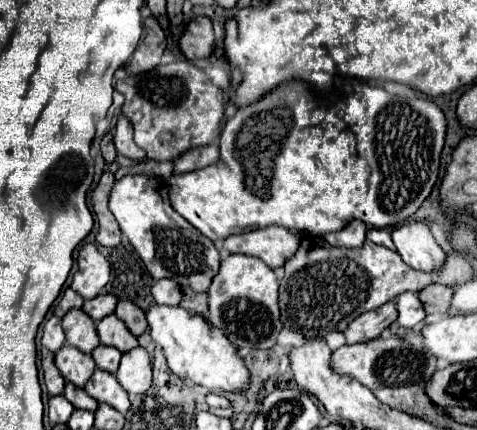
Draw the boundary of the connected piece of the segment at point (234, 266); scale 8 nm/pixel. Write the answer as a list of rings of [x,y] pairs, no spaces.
[[[244,254],[222,258],[220,270],[208,290],[208,322],[226,332],[226,338],[236,346],[272,348],[282,330],[278,310],[278,280],[276,274],[260,260]]]

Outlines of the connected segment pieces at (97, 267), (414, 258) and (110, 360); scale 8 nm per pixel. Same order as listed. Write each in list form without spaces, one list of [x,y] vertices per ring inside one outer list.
[[[84,244],[78,252],[78,272],[72,278],[72,288],[84,298],[90,300],[108,284],[110,268],[106,258],[98,252],[94,244]]]
[[[408,222],[394,228],[392,242],[402,260],[416,270],[440,272],[446,264],[446,252],[424,222]]]
[[[98,346],[98,348],[92,352],[92,358],[94,358],[96,366],[98,366],[100,370],[110,372],[110,374],[116,374],[118,364],[120,364],[120,356],[122,356],[122,352],[118,352],[116,348],[110,348],[110,346]]]

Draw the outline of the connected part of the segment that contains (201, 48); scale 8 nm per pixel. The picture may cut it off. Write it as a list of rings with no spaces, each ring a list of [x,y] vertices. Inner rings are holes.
[[[198,16],[192,18],[182,36],[180,36],[180,50],[188,60],[198,60],[198,58],[208,58],[214,50],[214,30],[212,30],[212,20],[208,16]]]

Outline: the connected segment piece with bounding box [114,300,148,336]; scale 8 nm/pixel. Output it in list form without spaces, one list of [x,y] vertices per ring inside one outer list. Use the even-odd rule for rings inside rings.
[[[120,300],[118,306],[116,306],[116,312],[114,312],[126,326],[128,330],[134,334],[134,336],[140,336],[144,330],[146,330],[146,318],[144,318],[144,310],[140,310],[134,302],[130,300]]]

